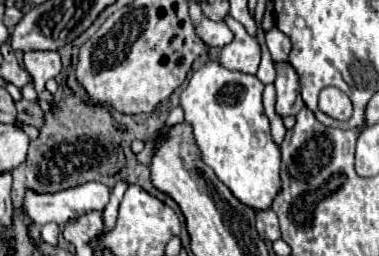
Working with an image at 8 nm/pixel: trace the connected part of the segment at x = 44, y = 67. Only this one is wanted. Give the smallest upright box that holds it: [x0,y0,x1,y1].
[25,51,61,103]

